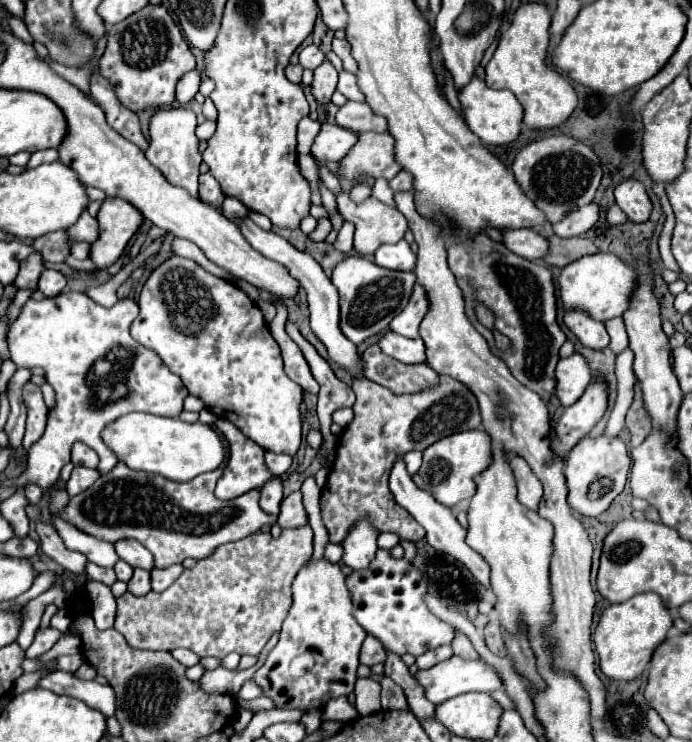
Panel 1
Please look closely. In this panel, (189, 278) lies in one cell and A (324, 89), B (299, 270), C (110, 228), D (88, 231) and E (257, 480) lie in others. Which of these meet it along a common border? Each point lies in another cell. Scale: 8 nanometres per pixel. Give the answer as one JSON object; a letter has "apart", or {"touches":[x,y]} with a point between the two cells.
{"A":"apart","B":"apart","C":"apart","D":"apart","E":{"touches":[242,432]}}

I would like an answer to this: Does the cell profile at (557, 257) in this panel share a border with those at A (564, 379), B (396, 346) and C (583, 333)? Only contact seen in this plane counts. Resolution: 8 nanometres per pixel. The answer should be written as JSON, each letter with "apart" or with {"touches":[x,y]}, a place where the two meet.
{"A":"apart","B":"apart","C":"apart"}

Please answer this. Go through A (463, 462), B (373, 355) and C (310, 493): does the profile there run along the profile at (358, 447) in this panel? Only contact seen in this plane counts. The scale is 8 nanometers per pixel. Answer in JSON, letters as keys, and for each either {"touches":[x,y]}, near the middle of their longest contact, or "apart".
{"A":{"touches":[451,434]},"B":{"touches":[401,394]},"C":{"touches":[321,518]}}

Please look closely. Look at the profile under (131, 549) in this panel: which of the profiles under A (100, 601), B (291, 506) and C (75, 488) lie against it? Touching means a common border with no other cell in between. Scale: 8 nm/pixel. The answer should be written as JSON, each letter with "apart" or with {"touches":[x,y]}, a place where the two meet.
{"A":"apart","B":"apart","C":"apart"}

